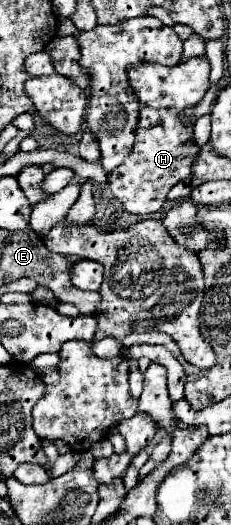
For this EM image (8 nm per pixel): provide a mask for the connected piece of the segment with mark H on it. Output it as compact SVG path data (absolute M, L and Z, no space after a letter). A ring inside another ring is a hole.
M194 57L186 63L174 65L174 67L164 67L164 65L154 65L154 63L142 63L140 67L130 71L130 81L132 81L132 89L136 91L136 95L140 97L140 123L136 127L136 143L132 153L124 159L122 165L118 165L110 175L108 175L108 183L110 183L110 191L112 195L122 203L122 207L130 213L136 215L150 215L156 213L164 207L166 201L166 193L180 183L182 179L188 179L192 173L192 163L198 159L200 155L200 145L192 139L194 131L192 125L186 119L186 111L192 109L196 103L202 101L202 97L206 95L210 81L210 65L206 61L206 57Z

